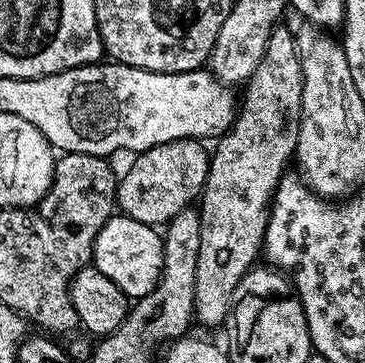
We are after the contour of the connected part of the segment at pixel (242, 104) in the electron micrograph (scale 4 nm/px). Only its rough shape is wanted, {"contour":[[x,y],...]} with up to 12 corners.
{"contour":[[279,24],[199,199],[198,323],[228,319],[297,153],[303,72]]}

